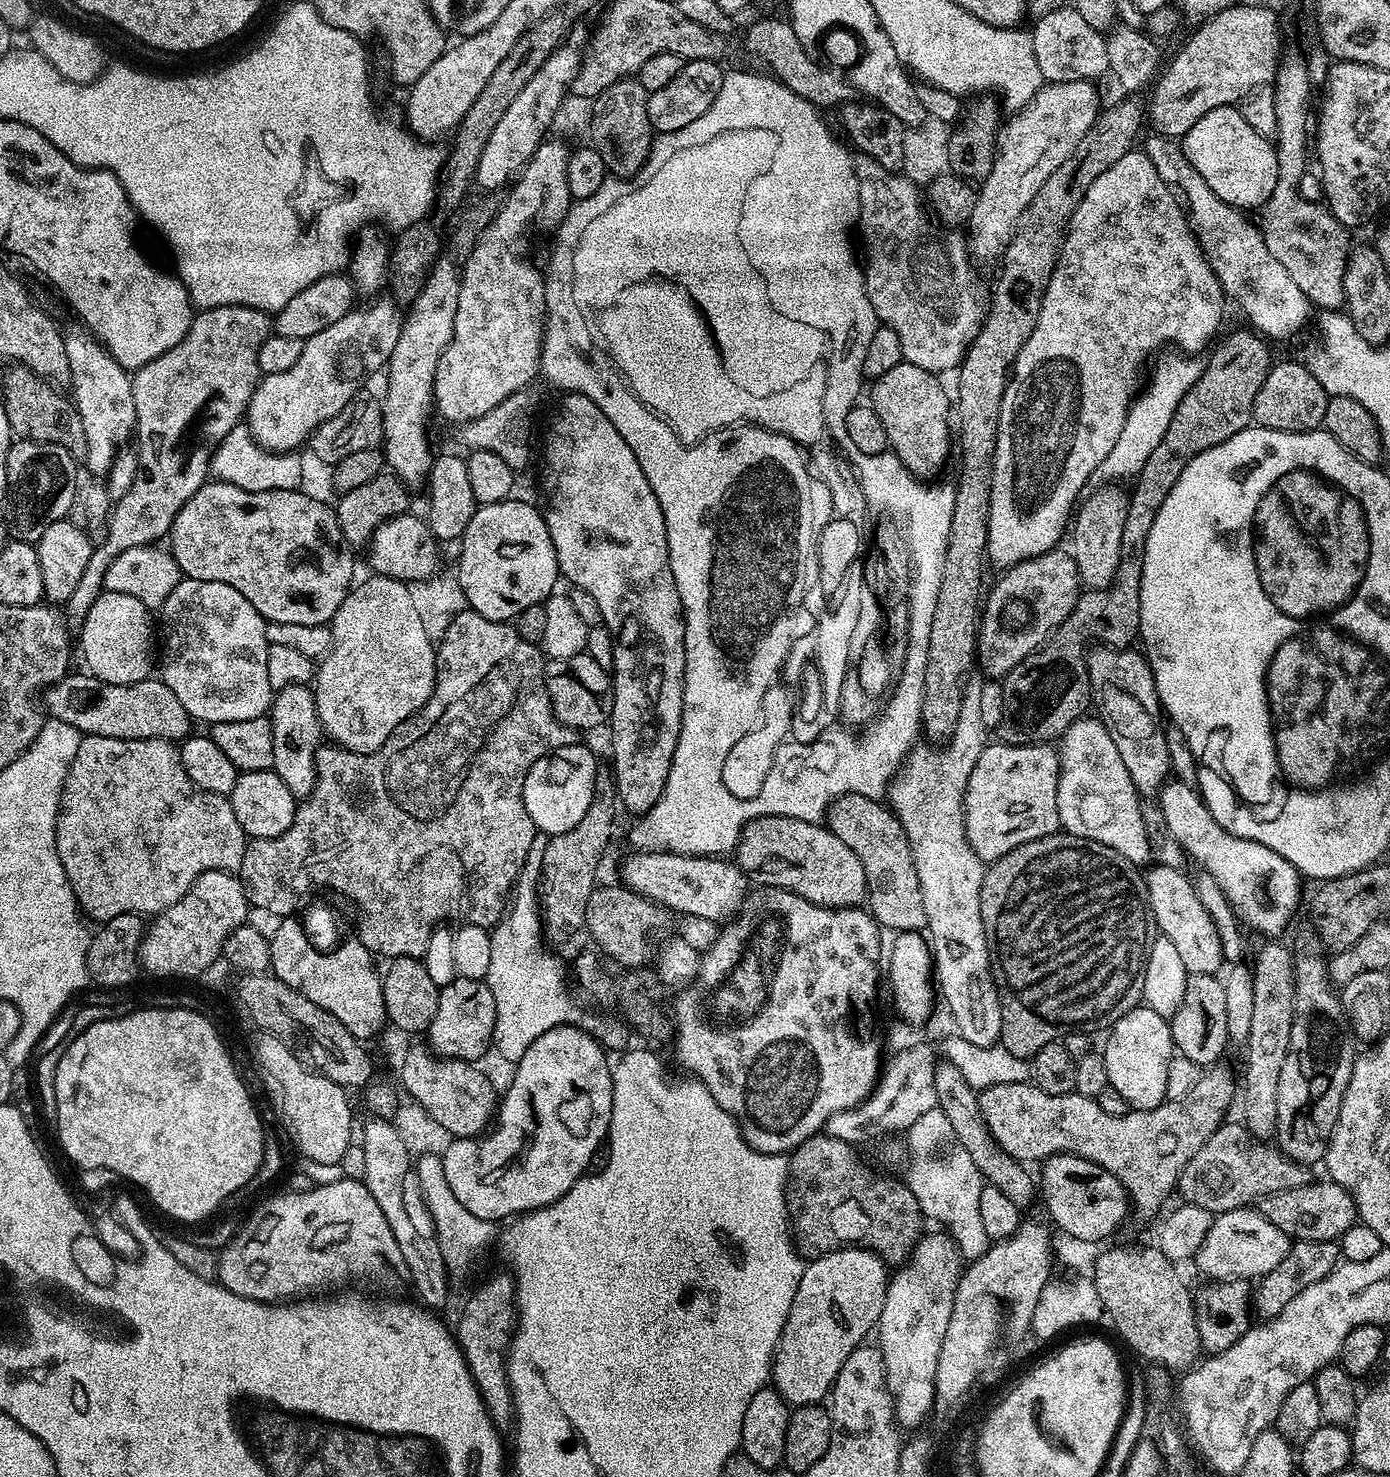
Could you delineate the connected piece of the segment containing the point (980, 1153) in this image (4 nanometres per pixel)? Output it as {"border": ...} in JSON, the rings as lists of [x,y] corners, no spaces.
{"border":[[[942,1060],[935,1068],[935,1092],[937,1096],[937,1107],[942,1110],[946,1126],[956,1136],[959,1149],[970,1152],[970,1155],[985,1181],[993,1188],[1001,1190],[1006,1198],[1010,1199],[1022,1210],[1027,1209],[1033,1196],[1036,1196],[1036,1182],[1021,1161],[1006,1154],[993,1140],[985,1120],[981,1116],[980,1102],[977,1093],[966,1084],[961,1072],[954,1067],[950,1061]]]}

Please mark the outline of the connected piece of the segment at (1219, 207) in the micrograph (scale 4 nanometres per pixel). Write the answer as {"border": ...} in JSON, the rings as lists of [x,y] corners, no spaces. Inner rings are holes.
{"border":[[[1155,134],[1149,137],[1142,144],[1142,151],[1150,158],[1150,162],[1154,162],[1154,170],[1158,170],[1169,188],[1182,197],[1188,225],[1192,227],[1196,241],[1204,251],[1210,270],[1214,270],[1225,297],[1231,303],[1233,300],[1253,324],[1249,325],[1269,341],[1288,340],[1295,332],[1302,331],[1314,306],[1306,294],[1298,290],[1298,285],[1294,283],[1294,278],[1290,278],[1282,262],[1270,254],[1259,227],[1253,221],[1251,224],[1241,209],[1222,202],[1218,194],[1206,186],[1202,176],[1190,166],[1183,147],[1175,139]]]}

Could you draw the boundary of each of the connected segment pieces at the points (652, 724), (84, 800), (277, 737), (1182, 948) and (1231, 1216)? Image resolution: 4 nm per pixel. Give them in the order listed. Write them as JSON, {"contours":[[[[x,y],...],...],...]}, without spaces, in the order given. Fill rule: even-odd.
{"contours":[[[[570,392],[559,397],[560,405],[556,408],[556,413],[552,416],[552,421],[548,424],[548,433],[544,436],[544,504],[542,503],[542,511],[544,521],[550,530],[550,542],[554,542],[554,554],[558,558],[558,566],[560,567],[561,577],[566,581],[569,580],[569,585],[572,588],[581,588],[586,590],[586,594],[591,594],[598,602],[598,610],[602,610],[602,618],[604,619],[603,627],[607,628],[614,637],[612,646],[612,666],[610,675],[612,678],[612,719],[610,721],[610,729],[612,728],[612,760],[614,765],[614,779],[616,782],[616,794],[619,803],[628,812],[636,812],[635,814],[643,814],[650,811],[654,806],[654,802],[658,802],[658,798],[662,796],[662,790],[666,786],[666,778],[670,774],[670,766],[674,758],[674,750],[678,746],[678,734],[682,730],[682,710],[684,709],[684,607],[680,601],[678,594],[678,586],[674,582],[674,574],[670,566],[670,554],[668,553],[668,539],[666,538],[666,518],[662,518],[662,506],[658,506],[658,498],[654,498],[654,490],[650,490],[650,482],[646,482],[646,474],[642,474],[642,466],[638,466],[638,458],[634,458],[634,450],[629,446],[628,440],[622,438],[622,434],[618,430],[614,430],[614,422],[610,422],[610,418],[606,418],[606,414],[602,414],[602,410],[598,410],[598,406],[594,406],[594,402],[590,402],[590,398],[586,398],[577,392]]],[[[84,736],[78,746],[78,754],[74,754],[74,762],[64,780],[64,793],[60,795],[60,813],[56,816],[56,849],[58,858],[62,858],[62,866],[66,870],[66,878],[80,904],[81,913],[89,921],[103,922],[110,918],[118,918],[118,914],[136,914],[145,918],[155,917],[166,911],[178,898],[182,898],[190,890],[190,886],[204,872],[239,873],[246,847],[246,837],[242,826],[238,826],[238,818],[234,818],[234,810],[229,797],[210,794],[210,790],[202,790],[190,782],[190,774],[182,770],[180,749],[170,740],[123,740],[122,738],[106,738],[105,736]]],[[[307,684],[275,689],[270,719],[274,730],[274,762],[271,771],[276,772],[282,782],[286,782],[286,790],[290,790],[290,794],[294,794],[298,802],[302,801],[311,794],[316,785],[314,754],[322,743],[315,691]]],[[[1156,864],[1147,869],[1144,886],[1148,890],[1148,910],[1151,919],[1160,929],[1159,935],[1174,942],[1182,958],[1182,966],[1194,976],[1216,976],[1219,968],[1225,967],[1224,947],[1218,938],[1218,930],[1202,902],[1196,894],[1196,887],[1191,879],[1183,875],[1181,869]]],[[[1255,1207],[1235,1208],[1221,1212],[1213,1219],[1206,1234],[1206,1242],[1196,1252],[1194,1265],[1209,1281],[1247,1280],[1255,1281],[1268,1276],[1282,1258],[1291,1250],[1293,1241],[1274,1222],[1270,1222]]]]}

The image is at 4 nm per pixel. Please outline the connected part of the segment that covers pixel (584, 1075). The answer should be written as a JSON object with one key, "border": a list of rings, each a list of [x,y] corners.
{"border":[[[565,1026],[542,1034],[542,1038],[538,1038],[538,1042],[534,1042],[534,1046],[530,1046],[530,1050],[526,1050],[526,1054],[522,1054],[522,1058],[515,1061],[516,1073],[512,1076],[512,1085],[505,1092],[503,1089],[502,1099],[498,1104],[498,1115],[495,1117],[494,1127],[491,1131],[477,1137],[461,1136],[453,1139],[452,1145],[442,1152],[446,1182],[450,1182],[450,1190],[454,1190],[454,1198],[458,1198],[458,1202],[462,1202],[462,1206],[466,1206],[466,1210],[470,1210],[470,1214],[478,1214],[478,1218],[493,1222],[519,1218],[525,1212],[533,1212],[536,1208],[545,1208],[558,1202],[558,1198],[562,1198],[574,1186],[574,1182],[588,1172],[590,1158],[594,1154],[594,1150],[598,1150],[600,1143],[607,1137],[612,1117],[612,1069],[610,1060],[607,1058],[609,1059],[600,1041],[593,1038],[589,1032],[585,1032],[583,1028]]]}

